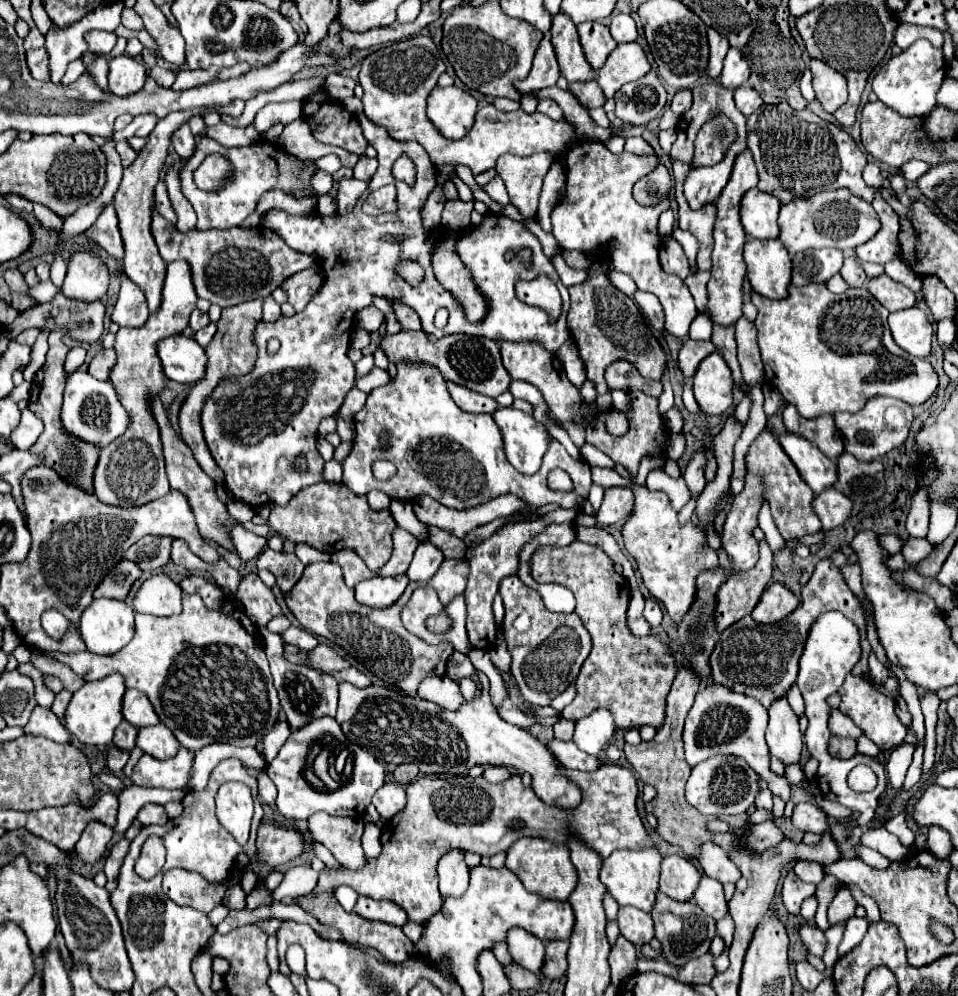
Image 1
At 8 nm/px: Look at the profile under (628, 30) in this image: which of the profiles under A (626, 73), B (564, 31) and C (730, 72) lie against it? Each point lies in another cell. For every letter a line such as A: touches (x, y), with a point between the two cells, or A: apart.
A: touches (626, 42)
B: apart
C: apart

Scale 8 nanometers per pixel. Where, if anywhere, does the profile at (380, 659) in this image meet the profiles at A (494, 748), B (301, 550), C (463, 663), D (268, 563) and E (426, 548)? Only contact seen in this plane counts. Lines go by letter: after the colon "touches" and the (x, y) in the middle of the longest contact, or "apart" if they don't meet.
A: touches (399, 690)
B: touches (317, 561)
C: touches (447, 661)
D: touches (296, 582)
E: touches (417, 581)

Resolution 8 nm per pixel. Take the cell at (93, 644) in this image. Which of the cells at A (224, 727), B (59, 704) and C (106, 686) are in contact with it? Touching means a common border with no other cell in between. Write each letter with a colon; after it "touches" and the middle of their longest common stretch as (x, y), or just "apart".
A: touches (121, 647)
B: apart
C: apart

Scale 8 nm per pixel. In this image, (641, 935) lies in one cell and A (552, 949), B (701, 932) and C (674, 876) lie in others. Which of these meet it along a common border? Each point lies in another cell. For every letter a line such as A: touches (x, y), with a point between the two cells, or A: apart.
A: apart
B: touches (653, 923)
C: apart

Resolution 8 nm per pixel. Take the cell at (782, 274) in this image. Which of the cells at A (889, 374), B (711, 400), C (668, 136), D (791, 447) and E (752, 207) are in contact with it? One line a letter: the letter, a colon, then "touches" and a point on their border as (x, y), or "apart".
A: touches (772, 298)
B: apart
C: apart
D: apart
E: touches (762, 238)

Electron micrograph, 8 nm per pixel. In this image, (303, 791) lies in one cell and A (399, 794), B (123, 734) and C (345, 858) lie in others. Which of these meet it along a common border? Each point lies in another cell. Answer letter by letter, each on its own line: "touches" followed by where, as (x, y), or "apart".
A: touches (375, 791)
B: apart
C: touches (334, 815)

